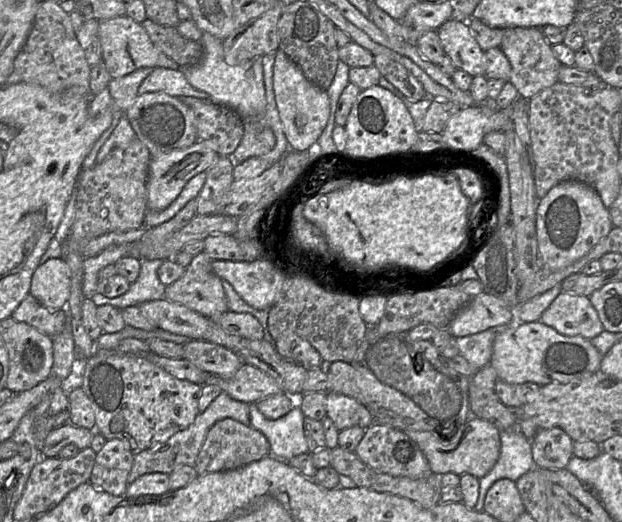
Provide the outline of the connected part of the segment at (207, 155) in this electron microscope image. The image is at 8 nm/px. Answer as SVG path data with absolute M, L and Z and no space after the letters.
M197 140L183 149L174 149L151 157L147 181L147 206L151 210L164 210L181 193L186 183L200 172L206 172L220 157L204 141Z

